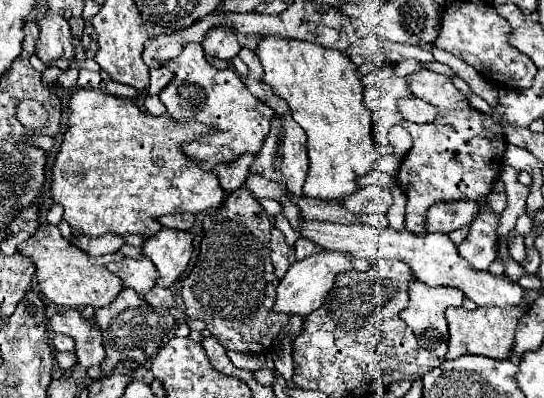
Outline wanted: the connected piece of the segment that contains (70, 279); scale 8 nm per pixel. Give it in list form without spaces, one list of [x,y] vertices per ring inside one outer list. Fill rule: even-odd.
[[[44,222],[30,240],[22,242],[18,246],[18,252],[22,252],[24,256],[30,256],[34,260],[38,288],[54,304],[70,306],[70,308],[76,308],[76,310],[80,310],[84,306],[104,308],[124,288],[122,280],[106,268],[110,262],[118,262],[118,258],[124,258],[122,254],[108,254],[108,256],[92,258],[86,252],[78,250],[74,244],[70,244],[60,234],[58,226],[52,226],[48,222]]]

